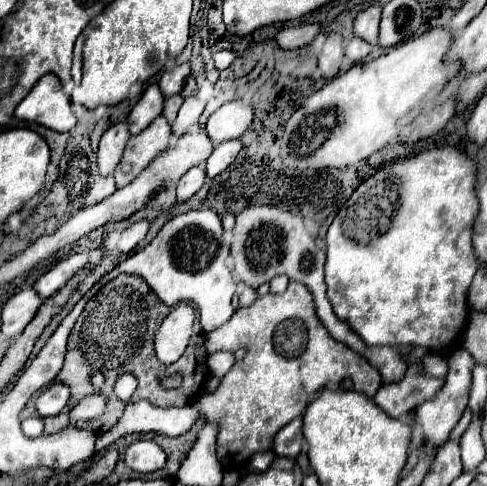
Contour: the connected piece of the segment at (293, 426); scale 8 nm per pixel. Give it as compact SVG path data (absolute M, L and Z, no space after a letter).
M297 417L291 423L287 423L281 431L277 431L277 435L273 437L273 447L271 447L275 455L297 457L297 453L301 451L301 443L303 443L301 423L303 423L301 417Z

